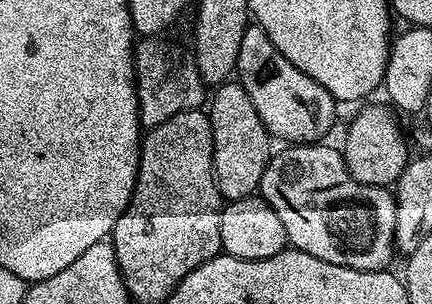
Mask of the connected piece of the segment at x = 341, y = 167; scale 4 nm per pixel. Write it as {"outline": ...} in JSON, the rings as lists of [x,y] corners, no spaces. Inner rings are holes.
{"outline":[[[295,143],[276,152],[261,175],[259,193],[269,202],[281,219],[288,242],[294,248],[313,255],[313,259],[325,259],[325,263],[337,263],[337,267],[353,267],[357,271],[377,271],[390,266],[391,256],[396,256],[395,224],[397,207],[390,188],[381,185],[357,183],[349,175],[347,164],[338,148],[330,149],[327,143]]]}

